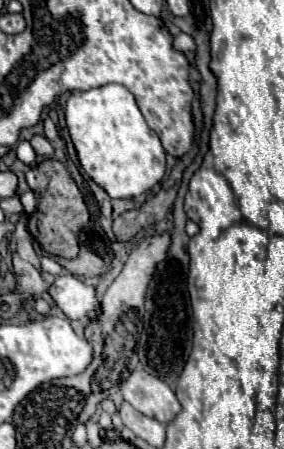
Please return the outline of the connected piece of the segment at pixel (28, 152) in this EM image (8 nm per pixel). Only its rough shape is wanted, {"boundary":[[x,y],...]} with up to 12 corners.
{"boundary":[[29,142],[17,144],[17,158],[31,166],[35,162],[35,152]]}

